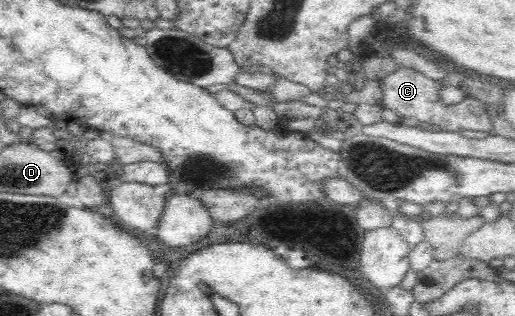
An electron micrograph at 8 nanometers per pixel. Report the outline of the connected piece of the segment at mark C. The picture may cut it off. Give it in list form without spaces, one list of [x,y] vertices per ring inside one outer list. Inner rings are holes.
[[[398,68],[394,73],[387,75],[380,81],[383,98],[382,107],[395,111],[401,118],[416,119],[421,123],[430,123],[433,129],[446,131],[448,133],[489,132],[493,129],[492,118],[487,106],[476,98],[465,98],[462,102],[447,105],[440,101],[440,90],[444,88],[445,82],[432,80],[423,73],[414,69]]]

